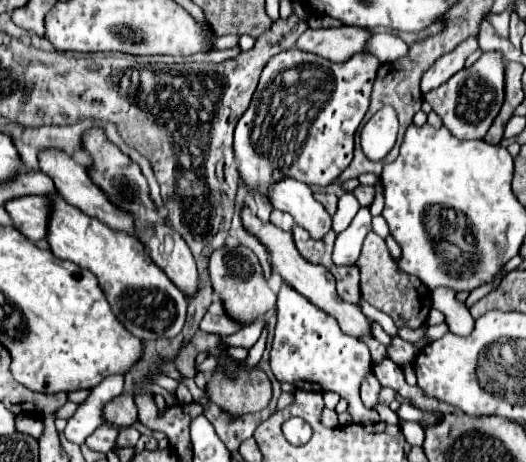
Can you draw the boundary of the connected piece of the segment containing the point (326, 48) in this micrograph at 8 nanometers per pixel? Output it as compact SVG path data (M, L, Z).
M340 26L340 28L308 28L296 42L304 52L318 54L332 62L346 62L352 54L360 54L366 48L372 32L360 26Z

